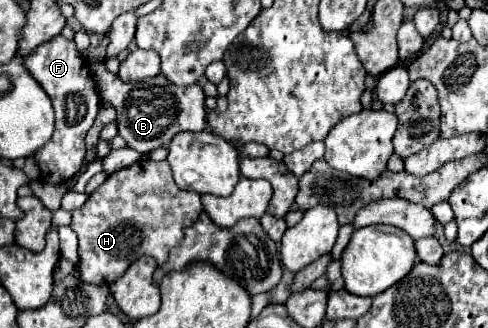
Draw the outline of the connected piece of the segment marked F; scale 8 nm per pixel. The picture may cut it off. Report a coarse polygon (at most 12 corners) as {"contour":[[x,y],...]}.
{"contour":[[63,36],[21,60],[49,94],[55,132],[35,154],[41,178],[81,170],[101,96]]}

